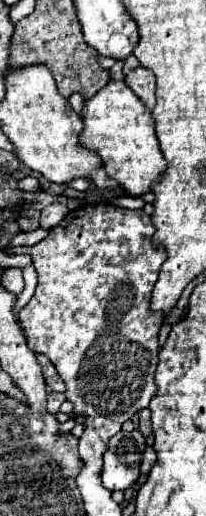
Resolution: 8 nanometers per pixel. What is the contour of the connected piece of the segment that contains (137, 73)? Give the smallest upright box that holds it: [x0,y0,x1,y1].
[123,55,155,109]

